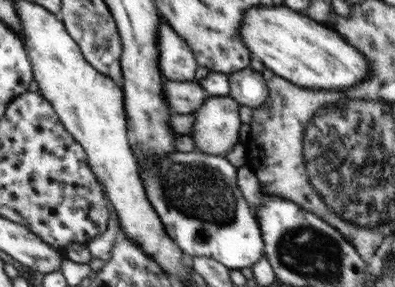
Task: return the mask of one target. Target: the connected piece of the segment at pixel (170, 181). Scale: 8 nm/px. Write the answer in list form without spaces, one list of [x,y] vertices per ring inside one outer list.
[[[138,145],[132,149],[137,157],[139,173],[148,201],[161,219],[166,233],[183,250],[187,258],[212,258],[229,271],[254,268],[254,265],[260,262],[265,255],[263,235],[258,220],[238,187],[238,169],[229,162],[228,157],[198,151],[179,152],[175,150],[161,157],[157,163],[153,163],[153,159],[145,159]]]

